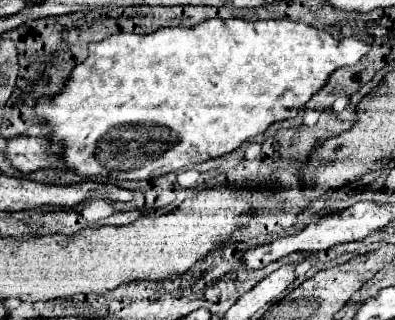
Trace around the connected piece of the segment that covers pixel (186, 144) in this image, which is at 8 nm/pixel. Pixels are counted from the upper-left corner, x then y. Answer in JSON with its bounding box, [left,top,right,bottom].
[35,18,371,180]

